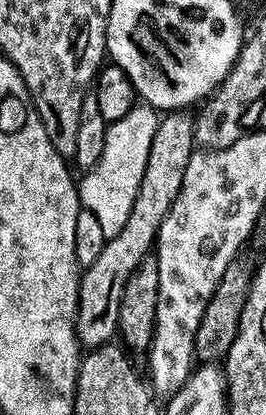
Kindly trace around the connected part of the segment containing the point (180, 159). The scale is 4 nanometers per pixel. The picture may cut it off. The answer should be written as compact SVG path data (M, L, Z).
M186 110L164 114L156 123L156 132L149 147L144 177L137 189L132 212L124 228L116 236L108 238L100 256L79 275L79 310L75 316L75 334L84 348L101 347L114 340L119 329L119 306L125 281L141 265L145 256L152 254L156 246L161 221L169 213L181 181L185 181L185 167L191 154L197 149L195 120Z

